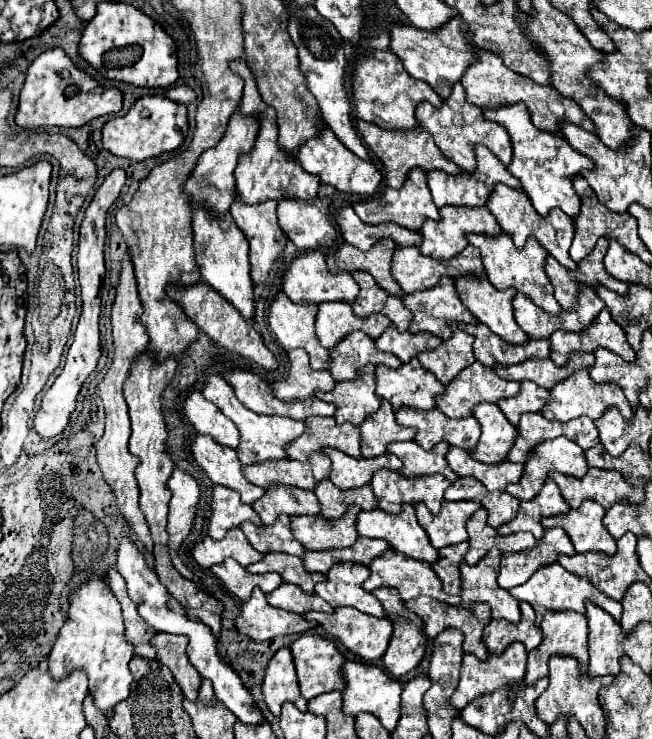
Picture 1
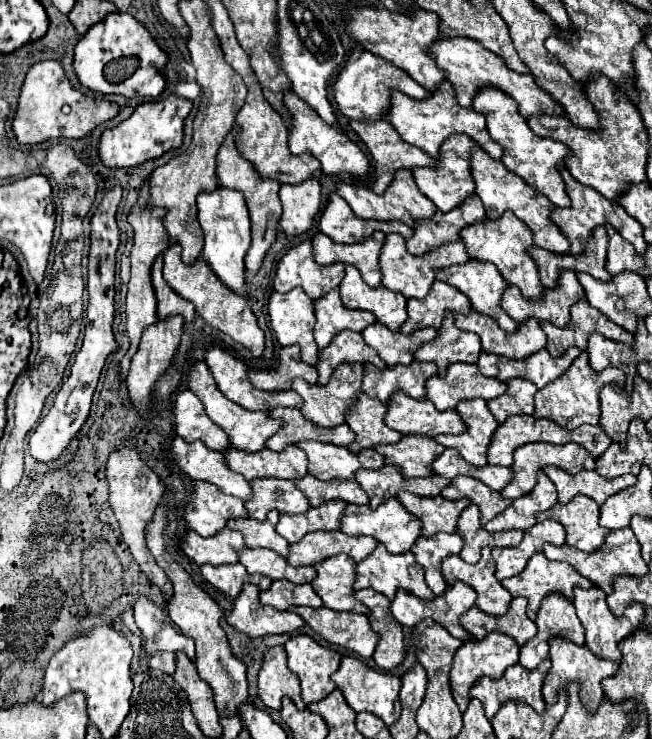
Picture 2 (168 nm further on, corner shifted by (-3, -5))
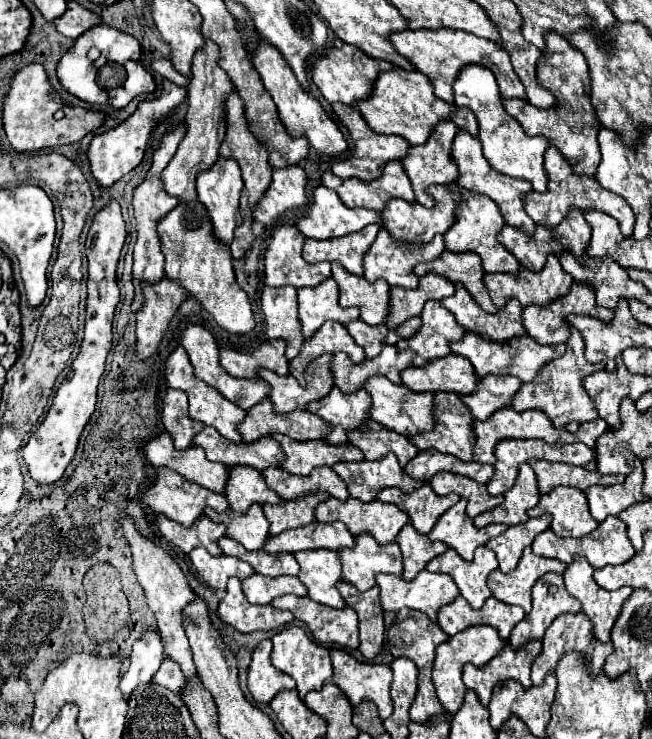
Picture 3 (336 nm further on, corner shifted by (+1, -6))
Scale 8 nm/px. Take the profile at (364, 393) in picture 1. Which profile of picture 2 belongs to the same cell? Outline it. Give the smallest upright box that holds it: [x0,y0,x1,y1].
[292,364,364,426]

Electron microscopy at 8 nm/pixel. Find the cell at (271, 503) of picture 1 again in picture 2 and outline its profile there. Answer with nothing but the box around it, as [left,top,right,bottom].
[244,478,310,520]

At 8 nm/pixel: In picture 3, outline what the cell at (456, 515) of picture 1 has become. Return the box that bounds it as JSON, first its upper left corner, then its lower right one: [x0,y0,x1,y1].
[378,483,460,533]

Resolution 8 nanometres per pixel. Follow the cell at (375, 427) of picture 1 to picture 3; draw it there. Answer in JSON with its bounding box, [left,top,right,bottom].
[308,387,372,445]

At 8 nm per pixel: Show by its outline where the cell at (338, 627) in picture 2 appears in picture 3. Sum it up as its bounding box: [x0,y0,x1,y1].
[274,595,358,651]

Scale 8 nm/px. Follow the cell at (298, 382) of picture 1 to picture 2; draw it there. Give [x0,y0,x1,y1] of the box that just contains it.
[248,344,318,392]

